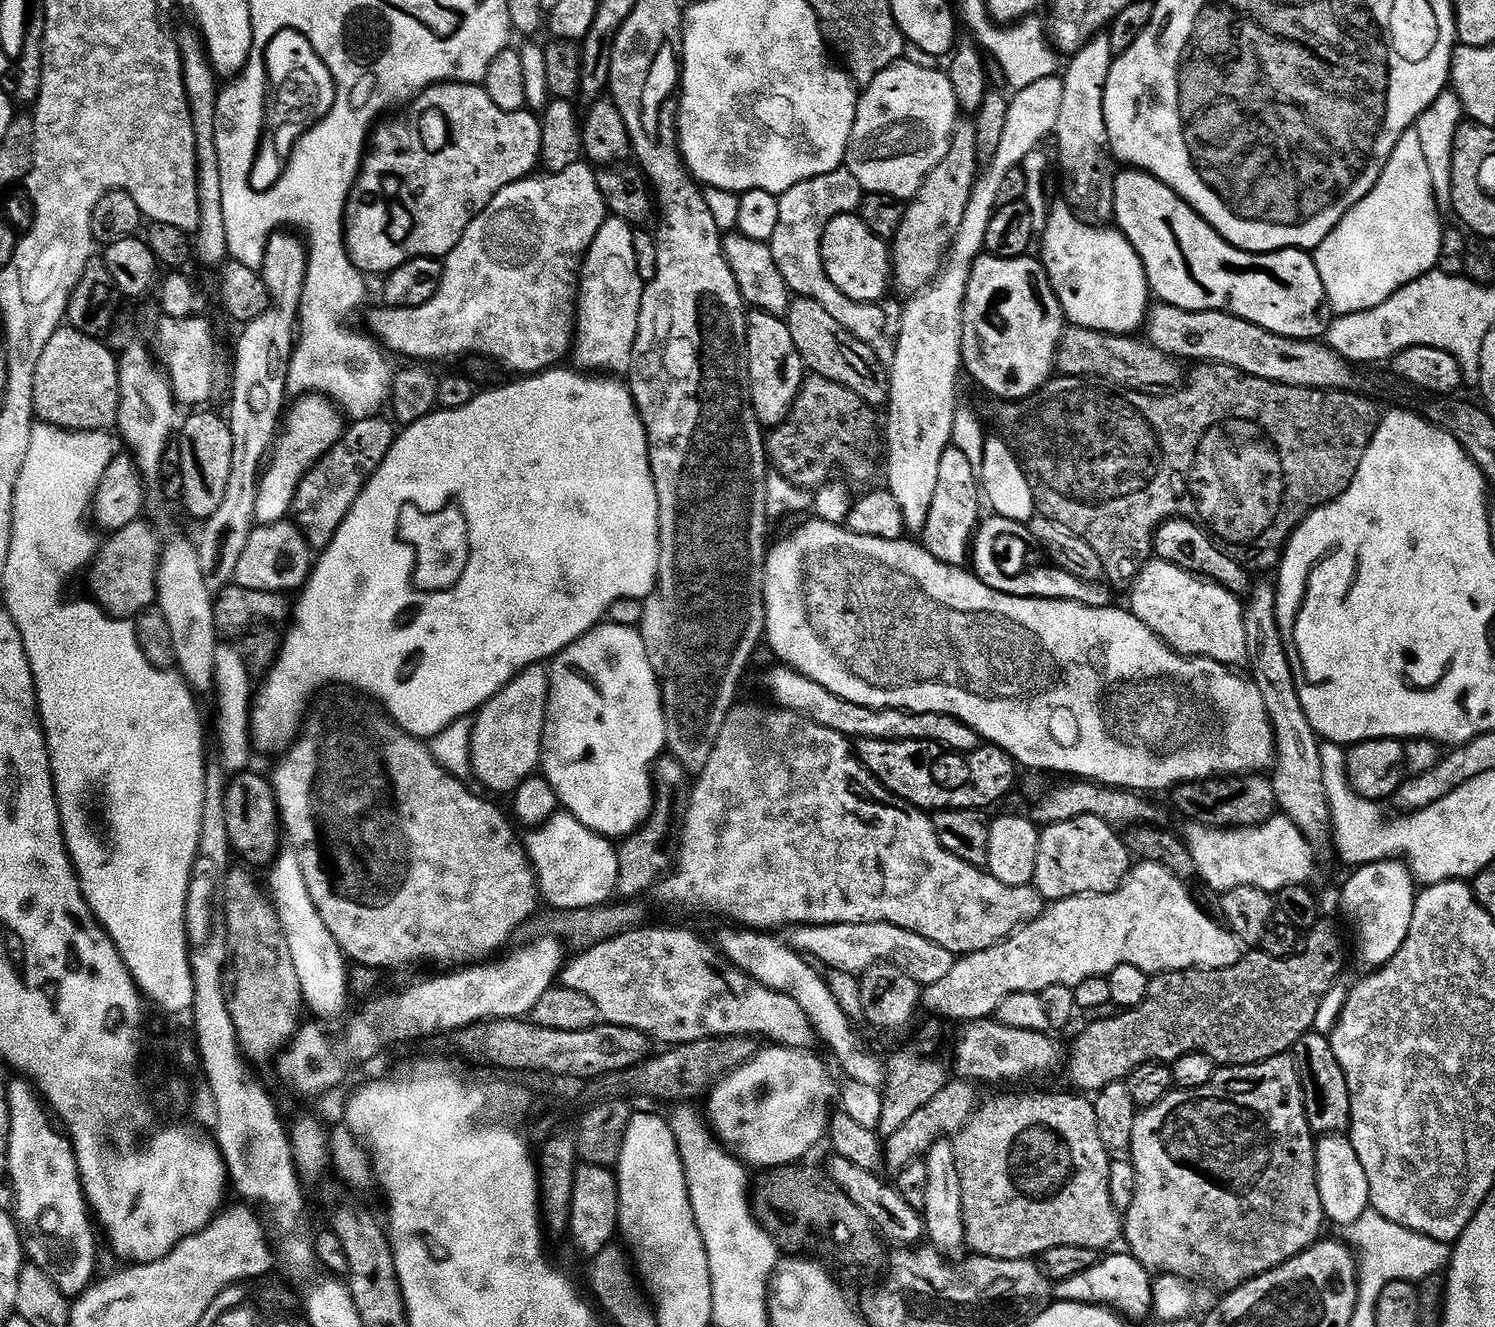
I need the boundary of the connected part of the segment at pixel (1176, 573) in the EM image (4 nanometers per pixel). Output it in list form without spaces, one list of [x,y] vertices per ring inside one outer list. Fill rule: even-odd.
[[[1159,558],[1149,559],[1140,569],[1136,579],[1131,581],[1132,604],[1130,611],[1146,626],[1154,629],[1164,643],[1169,644],[1175,652],[1186,657],[1205,656],[1208,660],[1216,660],[1219,664],[1240,666],[1247,661],[1246,622],[1244,608],[1235,608],[1237,593],[1228,591],[1220,584],[1213,584],[1185,568],[1179,568]]]

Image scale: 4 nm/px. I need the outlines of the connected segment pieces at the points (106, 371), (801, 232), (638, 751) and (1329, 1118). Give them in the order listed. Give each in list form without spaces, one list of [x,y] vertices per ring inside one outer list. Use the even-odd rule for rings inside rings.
[[[62,326],[47,343],[34,378],[35,415],[43,423],[65,428],[67,432],[108,432],[117,427],[120,419],[120,365],[117,353],[100,343],[104,342],[71,326]]]
[[[820,177],[799,183],[779,197],[779,220],[772,235],[770,247],[774,254],[775,265],[781,271],[789,291],[798,298],[808,297],[825,307],[844,329],[850,331],[860,341],[877,343],[877,339],[888,326],[888,316],[883,307],[870,303],[855,303],[840,290],[826,274],[822,262],[821,242],[825,228],[836,214],[845,208],[842,199],[826,199],[824,188],[832,190],[836,186],[835,177]]]
[[[601,622],[589,630],[585,636],[578,638],[570,646],[566,646],[550,661],[550,675],[552,677],[552,692],[548,695],[548,721],[544,727],[544,755],[542,757],[542,775],[549,780],[550,785],[557,792],[559,803],[582,826],[599,836],[609,838],[623,838],[640,831],[648,822],[654,807],[654,769],[658,761],[665,755],[664,748],[669,747],[668,721],[664,716],[664,696],[660,693],[661,677],[650,664],[647,656],[646,643],[635,627],[627,628],[624,624],[608,624]]]
[[[1311,1030],[1295,1044],[1294,1059],[1300,1071],[1300,1085],[1304,1091],[1304,1105],[1313,1133],[1320,1136],[1344,1134],[1352,1127],[1352,1107],[1346,1074],[1334,1054],[1331,1039],[1319,1030]]]

